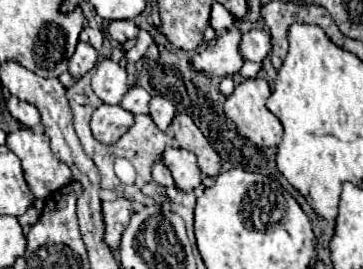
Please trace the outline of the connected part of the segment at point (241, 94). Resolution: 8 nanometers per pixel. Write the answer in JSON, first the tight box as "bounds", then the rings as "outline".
{"bounds":[225,79,283,147],"outline":[[[245,79],[243,83],[239,83],[235,87],[233,95],[227,97],[227,101],[225,101],[227,119],[231,119],[237,125],[239,135],[247,137],[257,147],[277,147],[281,143],[281,135],[283,135],[281,121],[265,107],[267,97],[271,97],[271,89],[265,79]]]}

